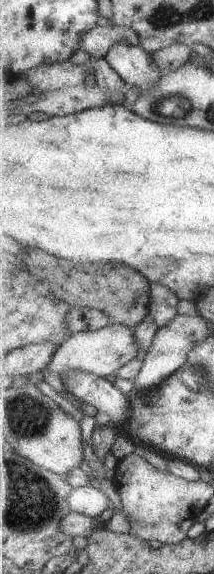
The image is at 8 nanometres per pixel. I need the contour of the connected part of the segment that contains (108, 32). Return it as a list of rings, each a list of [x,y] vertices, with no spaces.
[[[108,23],[104,27],[96,26],[83,35],[81,49],[87,51],[94,59],[105,58],[107,53],[121,42],[133,46],[140,46],[141,39],[134,28],[130,26],[116,26]]]

